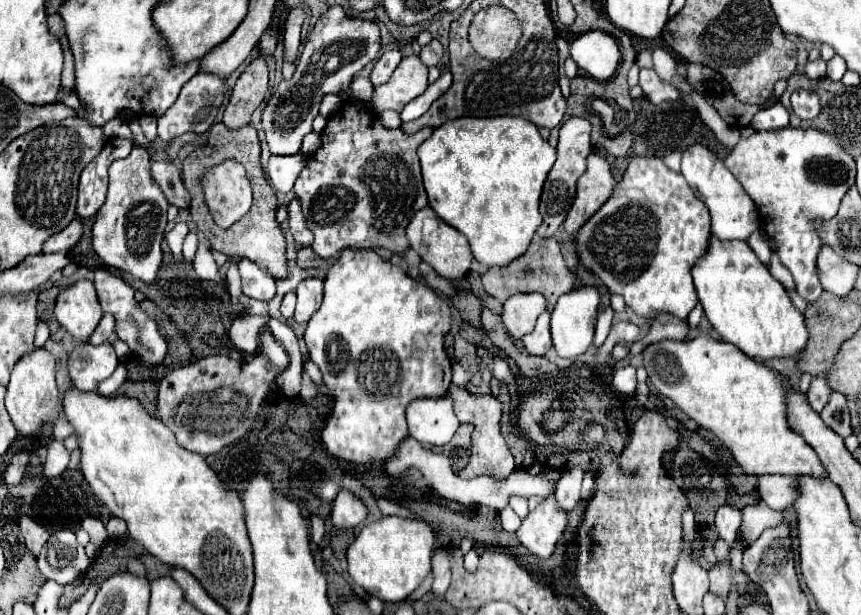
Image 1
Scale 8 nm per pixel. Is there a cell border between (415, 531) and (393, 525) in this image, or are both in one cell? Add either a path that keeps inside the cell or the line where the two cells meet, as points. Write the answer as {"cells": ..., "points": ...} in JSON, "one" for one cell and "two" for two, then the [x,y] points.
{"cells":"one","points":[[405,525]]}

